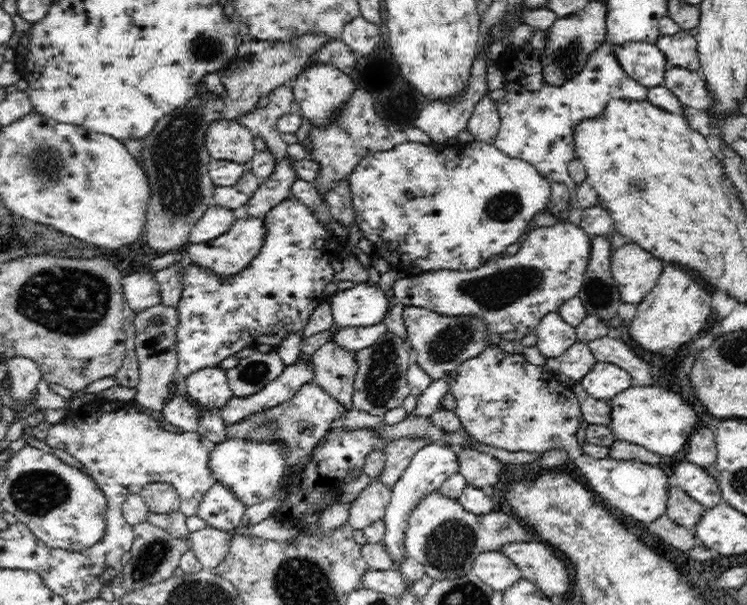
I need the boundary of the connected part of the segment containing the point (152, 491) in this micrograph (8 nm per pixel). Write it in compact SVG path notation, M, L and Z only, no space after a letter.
M150 483L141 488L139 495L148 505L148 509L156 514L180 511L180 495L178 495L174 485Z

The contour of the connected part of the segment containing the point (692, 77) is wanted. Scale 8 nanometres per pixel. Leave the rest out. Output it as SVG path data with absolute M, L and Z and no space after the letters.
M668 67L662 86L669 88L686 107L708 110L713 98L708 90L705 77L700 71L691 71L682 67Z

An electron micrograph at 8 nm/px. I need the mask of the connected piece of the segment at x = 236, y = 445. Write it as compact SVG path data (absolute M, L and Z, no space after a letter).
M232 437L216 445L210 452L207 470L212 469L216 482L228 485L242 503L252 506L270 498L279 488L279 479L286 470L286 451L283 446L273 442L249 442Z

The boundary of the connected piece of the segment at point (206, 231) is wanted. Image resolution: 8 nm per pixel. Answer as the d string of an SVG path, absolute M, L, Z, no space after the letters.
M215 205L196 222L189 235L189 244L201 244L226 235L235 225L236 219L232 210Z

